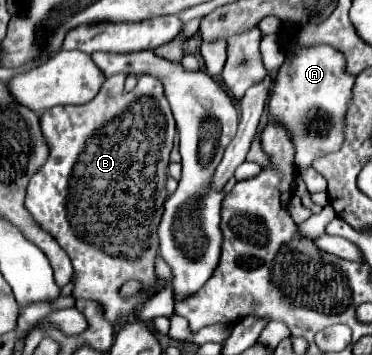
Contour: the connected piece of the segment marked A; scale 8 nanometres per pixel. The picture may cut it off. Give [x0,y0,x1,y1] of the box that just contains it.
[270,45,354,167]

